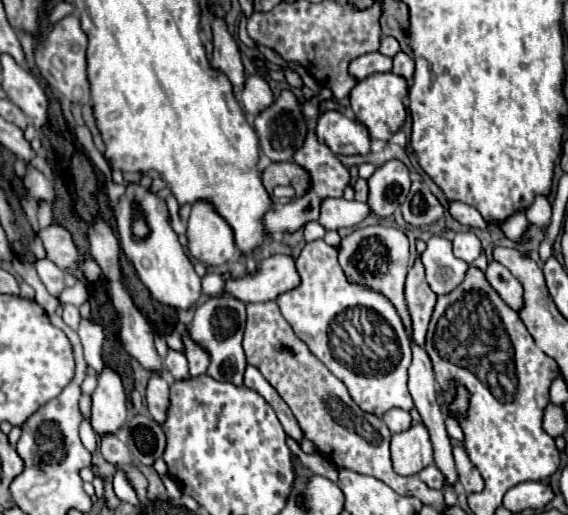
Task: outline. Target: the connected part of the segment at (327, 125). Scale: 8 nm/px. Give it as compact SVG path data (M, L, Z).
M325 111L317 119L317 139L335 155L365 155L371 151L371 137L363 123L351 121L339 111Z

